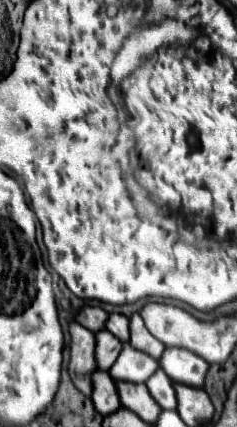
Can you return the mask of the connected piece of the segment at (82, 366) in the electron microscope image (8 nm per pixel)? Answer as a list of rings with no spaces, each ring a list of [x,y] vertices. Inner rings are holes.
[[[71,321],[71,363],[69,373],[81,393],[91,397],[91,375],[97,371],[95,359],[95,335],[81,327],[77,321]]]

